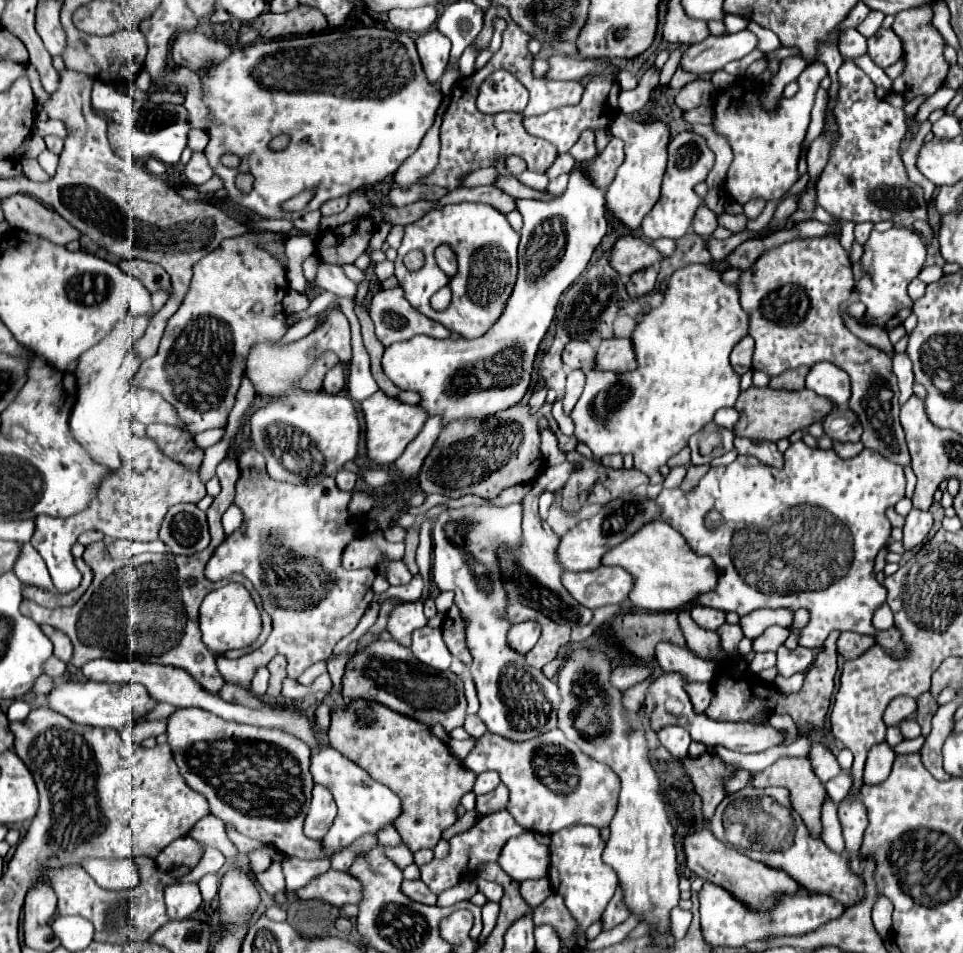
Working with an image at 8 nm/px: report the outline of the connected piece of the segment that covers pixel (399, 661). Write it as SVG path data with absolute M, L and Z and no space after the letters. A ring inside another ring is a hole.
M377 639L365 649L355 651L345 665L345 675L341 683L343 697L363 697L383 703L389 709L401 715L409 715L429 727L439 723L447 733L451 733L455 727L461 727L465 721L467 699L463 681L451 671L435 671L433 667L419 663L411 649L401 647L395 641Z

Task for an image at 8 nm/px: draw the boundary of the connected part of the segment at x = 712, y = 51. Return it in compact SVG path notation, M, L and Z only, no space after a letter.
M749 29L731 35L709 35L701 43L695 43L681 59L681 65L691 73L713 73L729 61L741 59L757 47L757 35Z

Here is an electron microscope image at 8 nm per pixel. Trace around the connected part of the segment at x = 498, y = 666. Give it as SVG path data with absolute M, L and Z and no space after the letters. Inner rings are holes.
M519 503L507 505L507 507L468 505L459 508L448 508L437 517L435 525L433 525L433 569L431 569L431 573L433 573L433 583L435 583L441 591L453 591L453 593L455 593L455 605L461 609L461 615L463 615L463 619L467 621L467 645L469 645L471 655L473 655L473 663L471 663L471 669L469 669L469 671L471 671L471 677L473 677L473 681L475 681L477 695L479 695L479 701L481 701L479 717L483 719L483 723L487 725L487 729L489 729L491 733L501 735L501 737L505 737L505 739L509 739L509 741L515 741L515 743L527 741L527 739L535 739L535 737L539 737L539 735L543 735L543 733L555 729L555 727L557 727L557 711L559 711L559 689L557 689L557 685L555 685L551 679L547 679L547 677L543 675L541 669L527 667L525 657L519 655L519 653L515 653L515 651L507 645L507 639L505 639L505 637L507 637L507 631L509 631L509 627L511 627L511 623L503 619L503 609L505 609L507 593L505 593L505 589L503 589L503 585L501 585L501 575L499 575L499 561L497 561L496 549L497 547L502 546L505 550L509 550L520 545L522 537L521 521L522 507ZM451 522L457 522L459 524L459 531L455 537L449 537L449 535L447 535L447 529L445 529Z

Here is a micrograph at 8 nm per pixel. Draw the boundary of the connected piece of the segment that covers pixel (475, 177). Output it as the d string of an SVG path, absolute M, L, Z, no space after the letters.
M493 167L489 169L477 169L473 173L469 173L463 179L463 187L477 187L477 185L493 185L495 183L495 175L499 175Z

